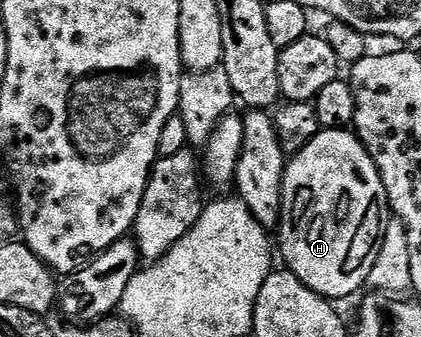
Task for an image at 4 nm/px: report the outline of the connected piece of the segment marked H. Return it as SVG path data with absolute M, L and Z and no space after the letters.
M329 138L332 138L329 142L313 144L287 163L284 172L287 221L282 226L284 235L280 246L278 242L278 254L302 284L324 298L337 300L369 285L386 233L384 213L387 215L390 207L382 176L359 138Z

